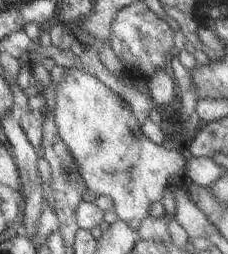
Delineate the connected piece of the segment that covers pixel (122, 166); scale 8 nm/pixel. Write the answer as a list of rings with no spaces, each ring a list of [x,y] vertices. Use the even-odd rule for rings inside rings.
[[[65,69],[65,75],[55,87],[55,105],[51,112],[59,138],[73,157],[87,192],[95,196],[109,196],[115,216],[136,230],[140,220],[148,216],[148,208],[152,202],[160,200],[163,188],[180,179],[187,161],[186,156],[177,150],[167,150],[150,142],[141,133],[128,105],[100,80],[81,69]]]

